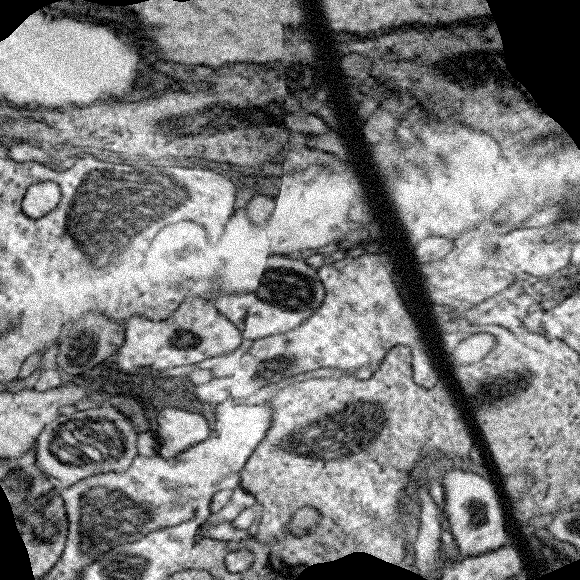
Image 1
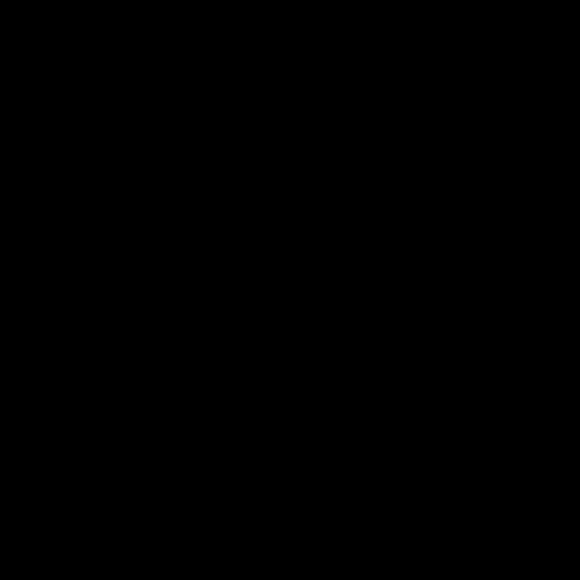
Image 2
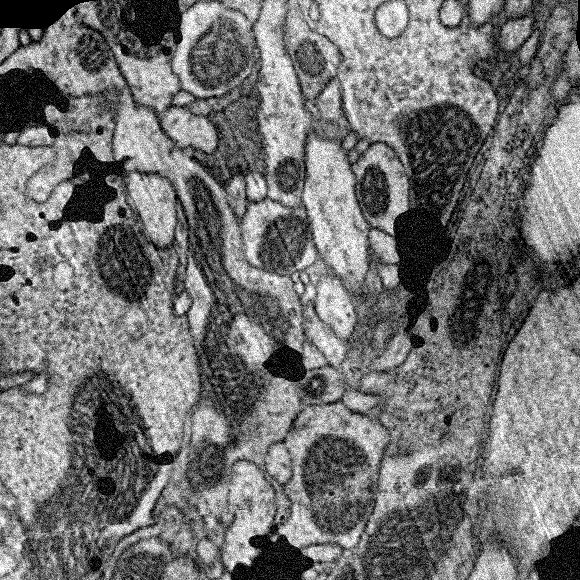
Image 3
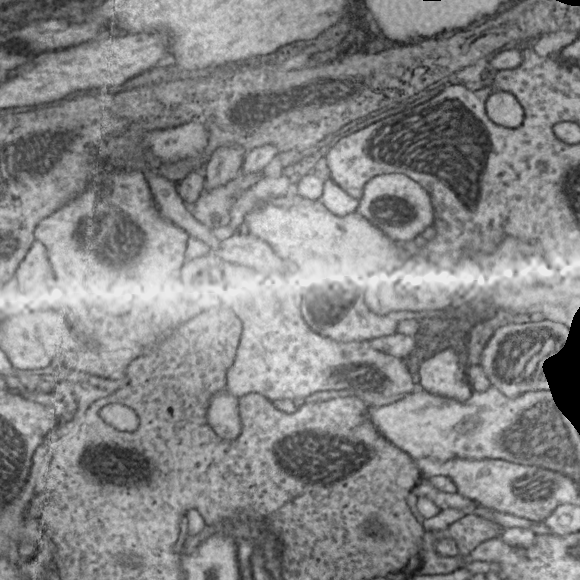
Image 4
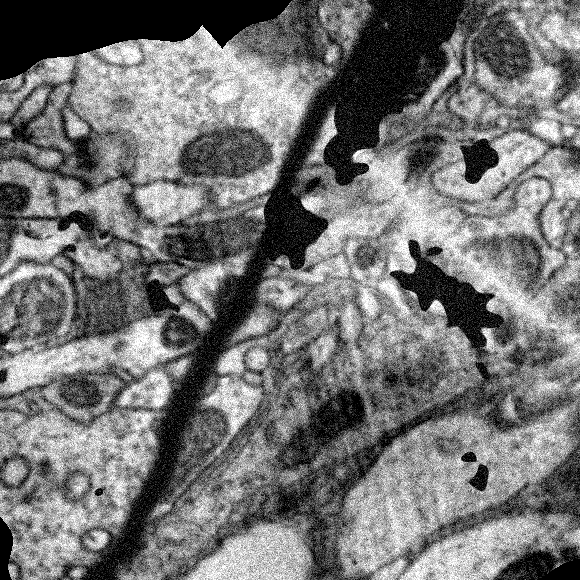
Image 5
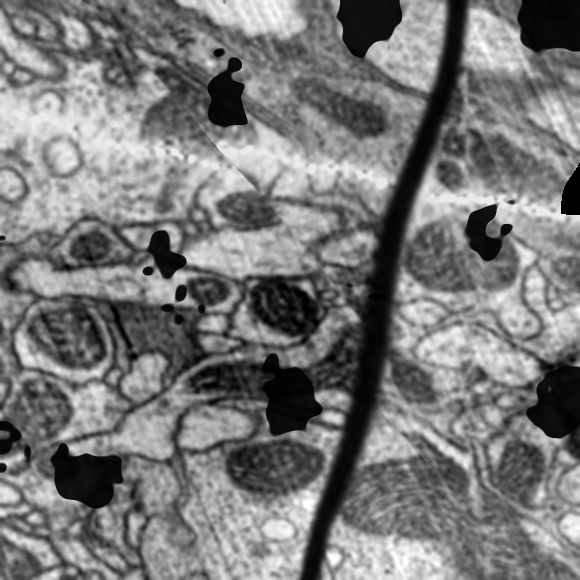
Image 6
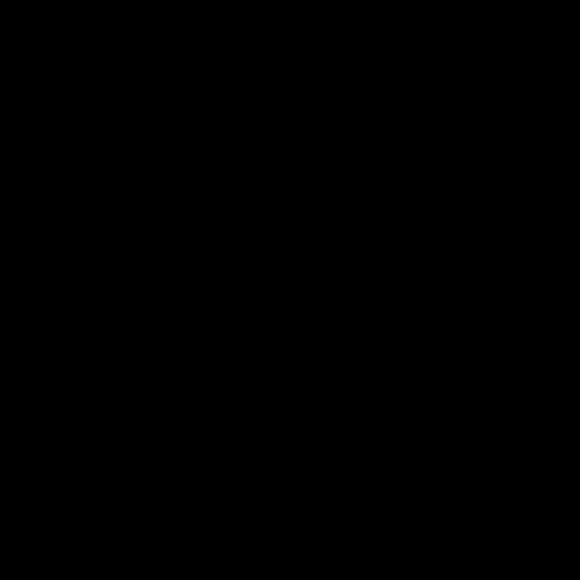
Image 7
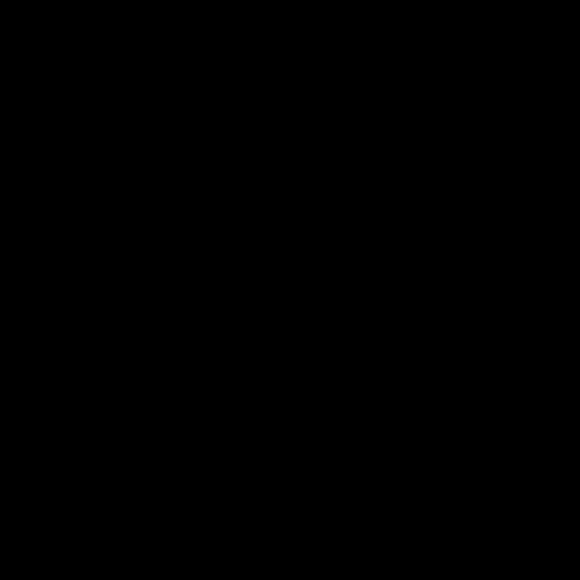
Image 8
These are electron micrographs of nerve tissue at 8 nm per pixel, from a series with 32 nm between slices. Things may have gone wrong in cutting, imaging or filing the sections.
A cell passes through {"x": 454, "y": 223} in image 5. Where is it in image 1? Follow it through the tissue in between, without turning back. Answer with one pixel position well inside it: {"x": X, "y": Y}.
{"x": 435, "y": 248}

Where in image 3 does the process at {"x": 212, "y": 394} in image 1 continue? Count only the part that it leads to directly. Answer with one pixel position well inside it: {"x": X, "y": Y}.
{"x": 235, "y": 190}

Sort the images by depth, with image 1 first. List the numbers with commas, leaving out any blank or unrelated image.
1, 4, 5, 6, 3

